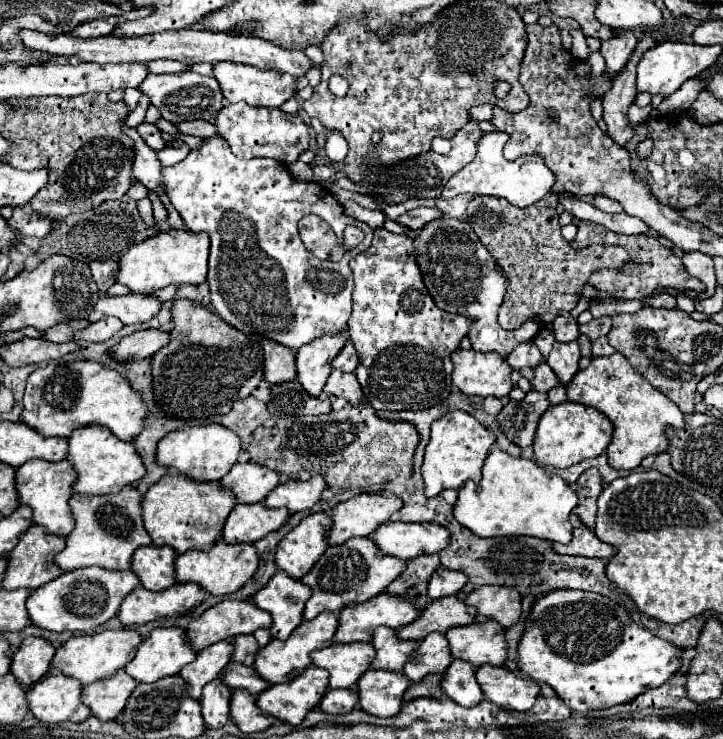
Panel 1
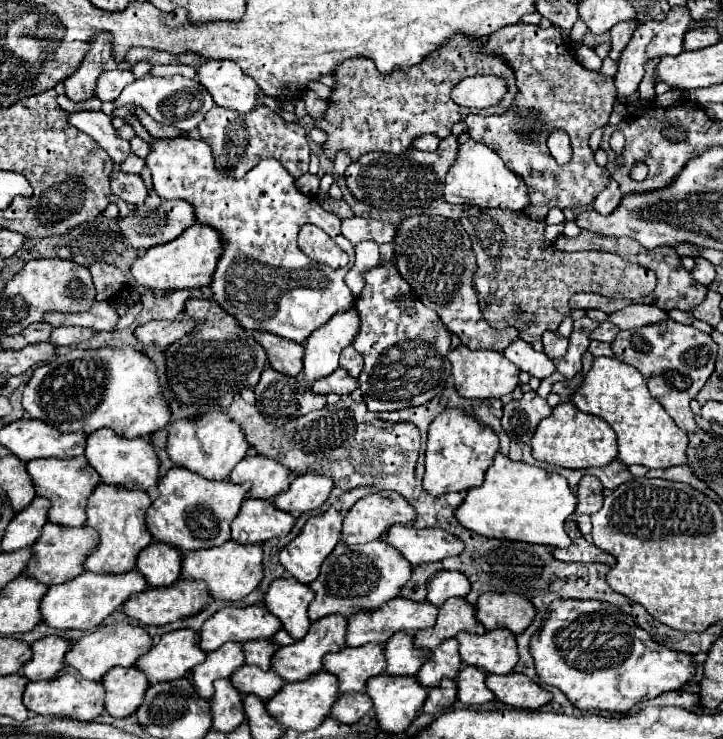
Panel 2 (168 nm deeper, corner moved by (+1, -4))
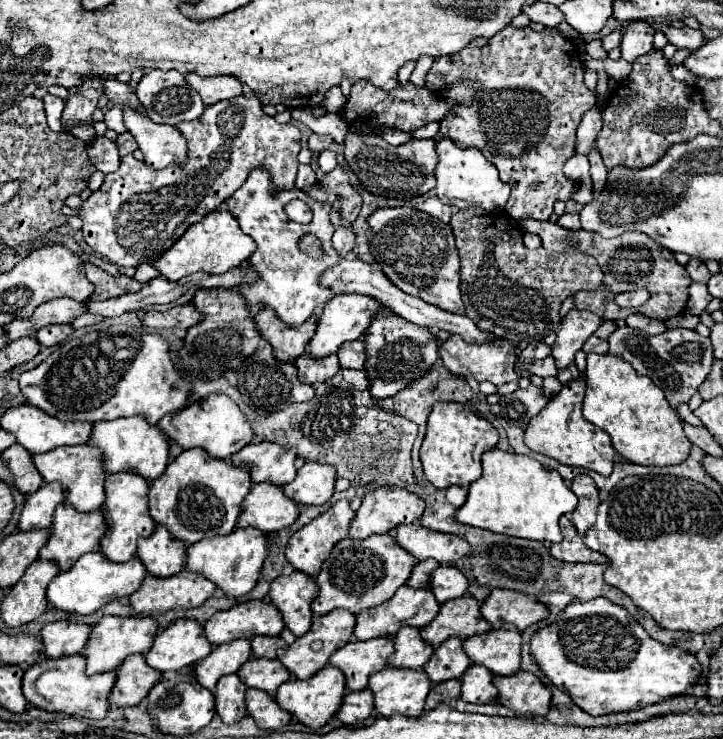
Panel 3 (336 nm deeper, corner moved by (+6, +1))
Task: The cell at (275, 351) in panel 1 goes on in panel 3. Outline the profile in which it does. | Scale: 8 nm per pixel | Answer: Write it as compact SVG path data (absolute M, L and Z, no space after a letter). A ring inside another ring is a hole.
M261 309L253 317L263 339L273 347L275 359L295 361L295 357L305 353L306 347L315 333L315 317L297 329L287 327L271 309Z

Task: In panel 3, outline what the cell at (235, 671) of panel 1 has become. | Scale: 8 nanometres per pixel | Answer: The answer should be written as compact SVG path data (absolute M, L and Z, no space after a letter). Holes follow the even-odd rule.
M249 659L241 665L237 675L247 687L255 687L271 695L275 695L279 685L291 677L277 659Z

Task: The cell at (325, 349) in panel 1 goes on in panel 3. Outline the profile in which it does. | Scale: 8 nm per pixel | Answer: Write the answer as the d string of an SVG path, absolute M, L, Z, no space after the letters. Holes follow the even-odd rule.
M359 293L335 295L323 307L321 315L317 317L317 329L315 329L315 335L309 341L307 355L311 355L313 359L323 359L323 357L329 357L329 355L337 353L337 349L341 347L341 343L359 339L365 333L365 329L369 327L371 317L379 311L379 307L381 307L381 303L375 301L373 297L367 297L367 295L359 295Z

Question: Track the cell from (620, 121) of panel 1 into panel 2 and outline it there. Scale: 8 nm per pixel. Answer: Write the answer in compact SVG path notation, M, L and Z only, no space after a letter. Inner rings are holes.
M674 6L670 10L670 14L666 16L664 22L640 22L640 26L636 28L632 40L628 42L628 46L624 48L622 56L620 56L620 68L614 76L616 82L616 90L618 90L618 100L626 102L626 98L638 90L638 84L644 76L644 64L650 58L656 56L676 56L682 52L682 42L684 42L684 34L688 32L688 26L692 24L692 16L688 8L682 6Z

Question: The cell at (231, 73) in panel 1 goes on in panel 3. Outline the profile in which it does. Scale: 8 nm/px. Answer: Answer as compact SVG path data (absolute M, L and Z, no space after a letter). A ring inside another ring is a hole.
M187 73L185 79L193 89L197 89L205 105L243 95L243 83L237 77L199 77L197 73Z

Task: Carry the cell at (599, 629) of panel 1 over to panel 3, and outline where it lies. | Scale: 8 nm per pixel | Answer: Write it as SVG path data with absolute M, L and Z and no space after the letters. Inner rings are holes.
M595 597L591 601L571 601L551 625L539 629L531 637L531 655L537 661L543 675L567 693L577 707L589 715L607 715L617 711L641 709L651 703L663 701L671 695L681 695L701 673L701 665L695 655L673 647L663 645L647 635L647 631L631 617L623 607L607 601L605 597Z

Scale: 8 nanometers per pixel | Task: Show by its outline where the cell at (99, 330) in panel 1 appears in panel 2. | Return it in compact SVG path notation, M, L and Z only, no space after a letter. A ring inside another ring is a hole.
M64 326L64 328L54 328L52 330L50 342L54 346L70 346L70 344L84 342L84 340L88 340L92 336L94 336L94 330L80 328L80 326Z

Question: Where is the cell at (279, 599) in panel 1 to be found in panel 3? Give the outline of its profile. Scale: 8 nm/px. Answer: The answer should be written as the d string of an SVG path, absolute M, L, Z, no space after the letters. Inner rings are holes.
M293 571L289 577L281 575L279 579L271 581L269 597L271 603L283 615L285 627L299 635L305 635L311 627L311 601L315 599L319 587L317 583L299 571Z

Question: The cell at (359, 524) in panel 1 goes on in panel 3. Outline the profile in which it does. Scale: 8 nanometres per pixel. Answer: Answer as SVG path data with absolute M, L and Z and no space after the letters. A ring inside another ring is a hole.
M377 487L363 497L351 525L351 539L365 539L373 533L387 533L401 523L413 523L425 511L425 501L399 487Z

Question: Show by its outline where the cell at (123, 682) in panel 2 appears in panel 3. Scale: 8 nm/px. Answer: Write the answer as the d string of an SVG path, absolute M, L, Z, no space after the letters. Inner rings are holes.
M131 655L117 669L117 679L111 689L109 703L115 707L139 705L149 689L161 679L161 673L145 663L143 655Z

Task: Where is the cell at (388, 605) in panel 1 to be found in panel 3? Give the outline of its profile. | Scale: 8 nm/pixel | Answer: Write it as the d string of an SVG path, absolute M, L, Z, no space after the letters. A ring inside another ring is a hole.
M403 585L383 605L377 605L373 609L365 609L363 613L359 613L353 635L355 635L355 639L361 639L361 641L375 639L375 637L393 637L399 631L399 627L403 627L403 625L411 625L417 629L425 627L427 623L431 623L435 619L437 611L439 611L439 605L429 589L411 589L411 587Z

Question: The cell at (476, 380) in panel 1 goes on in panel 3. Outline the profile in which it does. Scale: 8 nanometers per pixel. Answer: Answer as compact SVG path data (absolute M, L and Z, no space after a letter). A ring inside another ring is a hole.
M451 335L439 349L439 355L443 359L443 365L447 371L451 371L457 377L475 377L477 381L491 381L493 385L503 385L511 381L519 381L515 373L515 355L511 349L511 341L503 341L501 345L495 343L485 343L485 345L475 345L475 343L465 343L459 335Z

